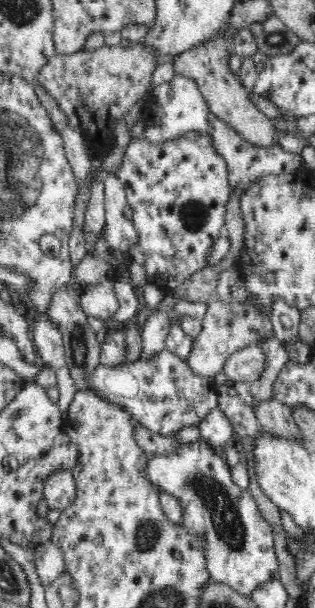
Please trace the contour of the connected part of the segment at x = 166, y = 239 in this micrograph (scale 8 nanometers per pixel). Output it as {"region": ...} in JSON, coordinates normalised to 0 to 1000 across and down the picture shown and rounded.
{"region":[[[594,214],[508,237],[473,229],[419,229],[368,288],[390,303],[403,336],[422,345],[419,367],[429,368],[438,401],[460,419],[470,462],[527,479],[549,479],[619,446],[663,438],[657,423],[670,419],[670,406],[708,387],[714,339],[733,311],[717,263],[692,252],[676,225],[654,214]]]}

